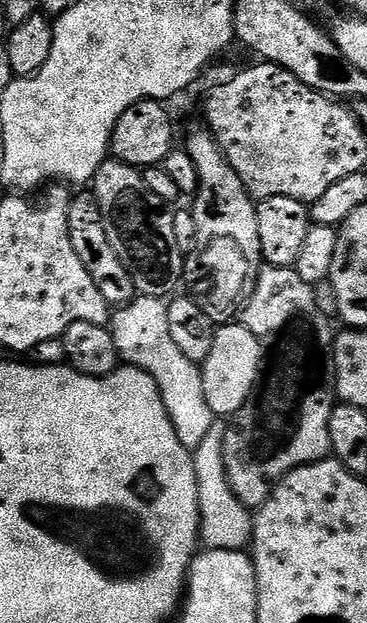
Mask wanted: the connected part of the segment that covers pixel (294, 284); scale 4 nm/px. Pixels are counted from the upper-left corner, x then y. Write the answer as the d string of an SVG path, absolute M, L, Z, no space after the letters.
M270 266L263 267L257 278L257 286L253 290L253 294L249 298L249 302L243 307L241 313L241 322L249 331L255 335L257 342L261 346L261 354L263 355L263 367L261 369L261 379L252 390L250 398L245 402L245 406L241 406L241 410L237 410L235 415L230 417L229 423L226 425L224 434L224 468L227 470L227 481L231 484L232 490L236 494L236 498L240 500L244 506L250 510L258 510L264 502L271 496L271 489L279 483L283 477L291 473L295 468L300 468L306 464L315 464L319 460L326 460L331 456L331 443L329 442L329 420L337 405L337 397L335 394L335 338L336 333L331 332L332 317L321 314L321 310L317 307L317 298L313 298L313 287L305 282L305 278L301 278L301 274L297 274L294 268L273 268Z

